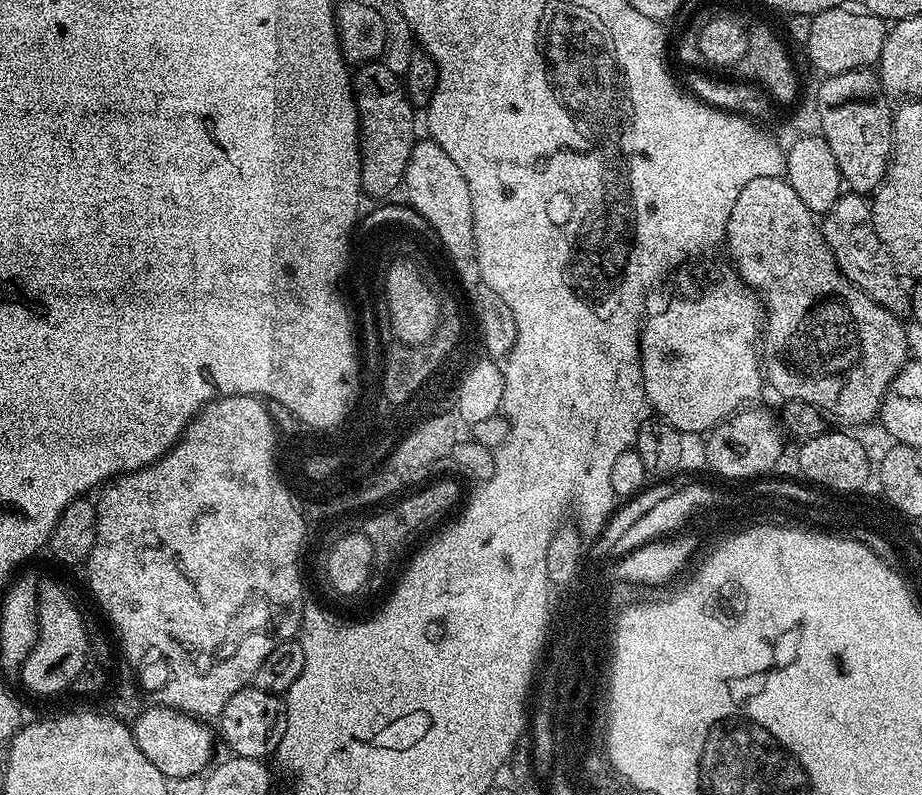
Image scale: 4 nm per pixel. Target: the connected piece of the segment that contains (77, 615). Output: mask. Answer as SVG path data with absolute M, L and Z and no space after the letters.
M47 578L41 579L38 590L37 641L26 658L18 677L32 692L40 696L52 696L55 692L71 689L72 683L82 672L83 637L90 633L84 625L84 616L72 596L60 584Z

